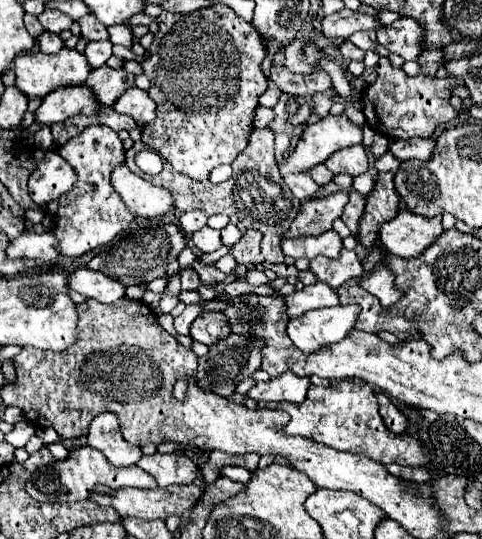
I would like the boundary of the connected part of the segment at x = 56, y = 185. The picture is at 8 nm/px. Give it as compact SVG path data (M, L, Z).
M48 150L28 180L30 196L36 204L46 206L56 202L62 194L70 192L76 182L76 172L70 164L58 156L56 150Z

